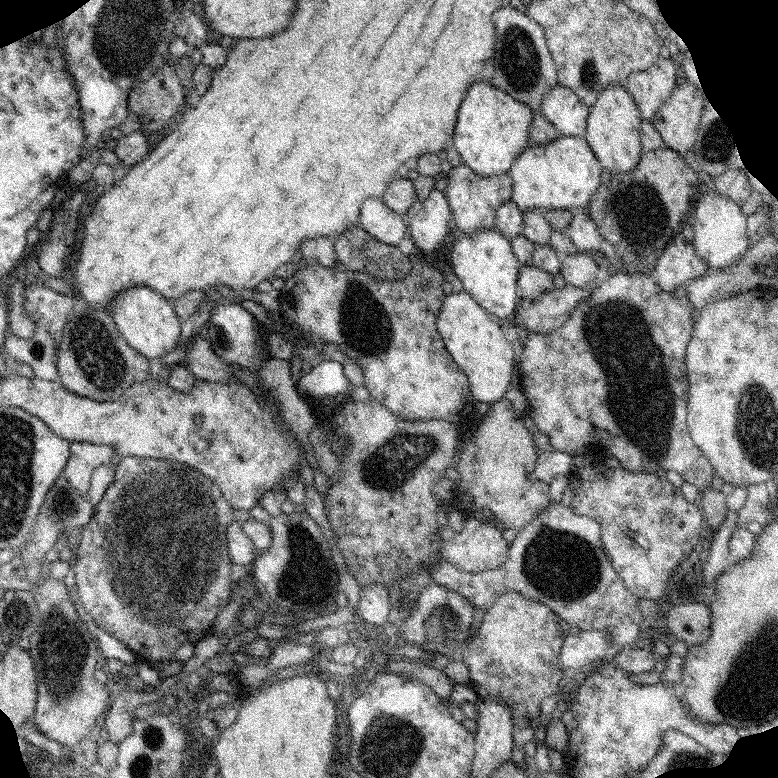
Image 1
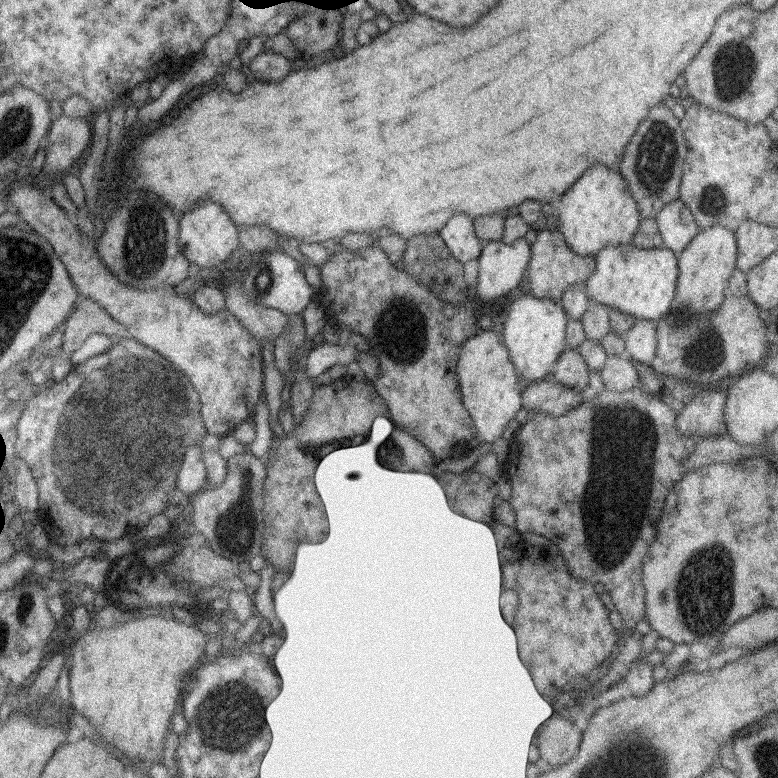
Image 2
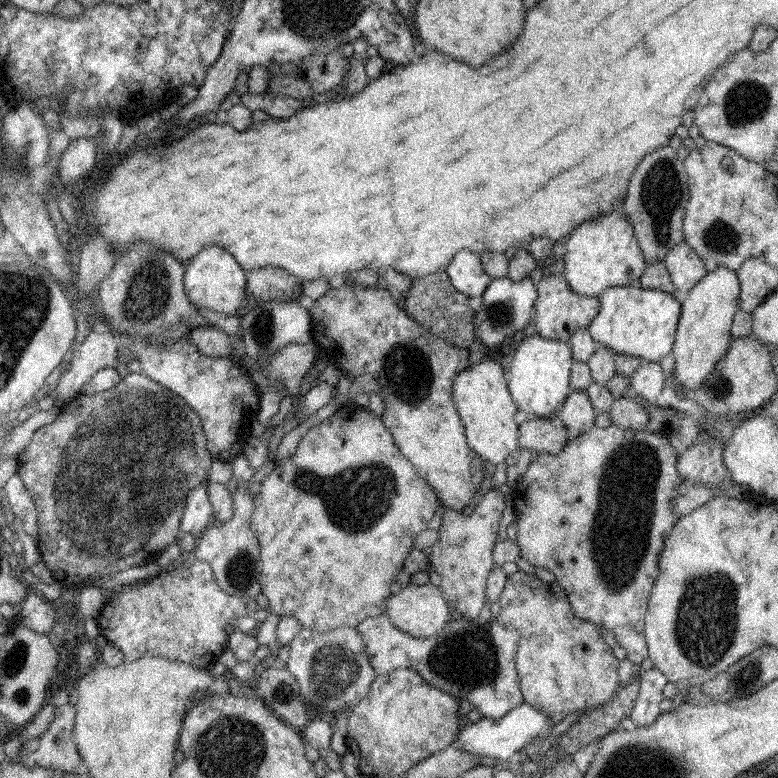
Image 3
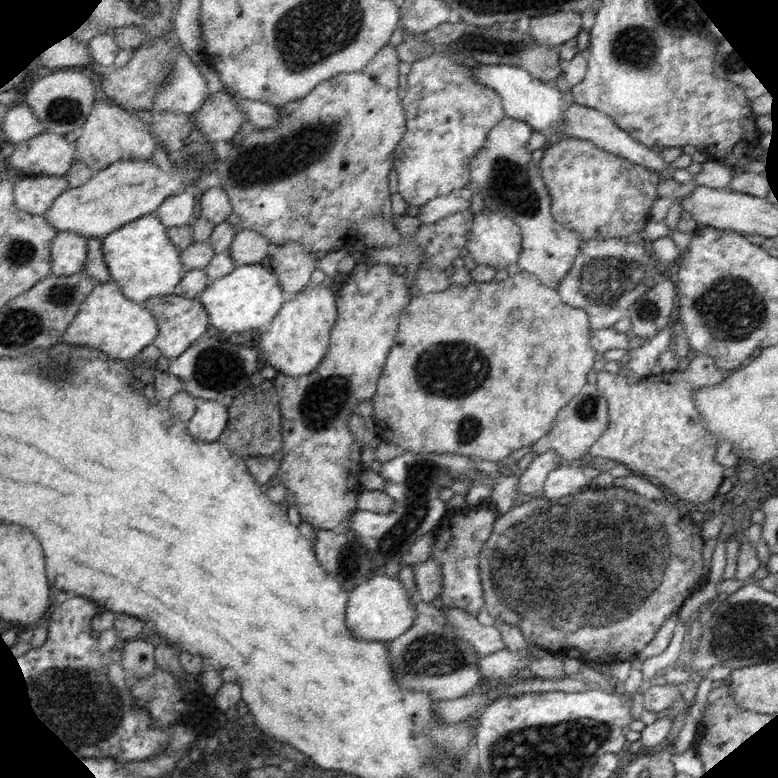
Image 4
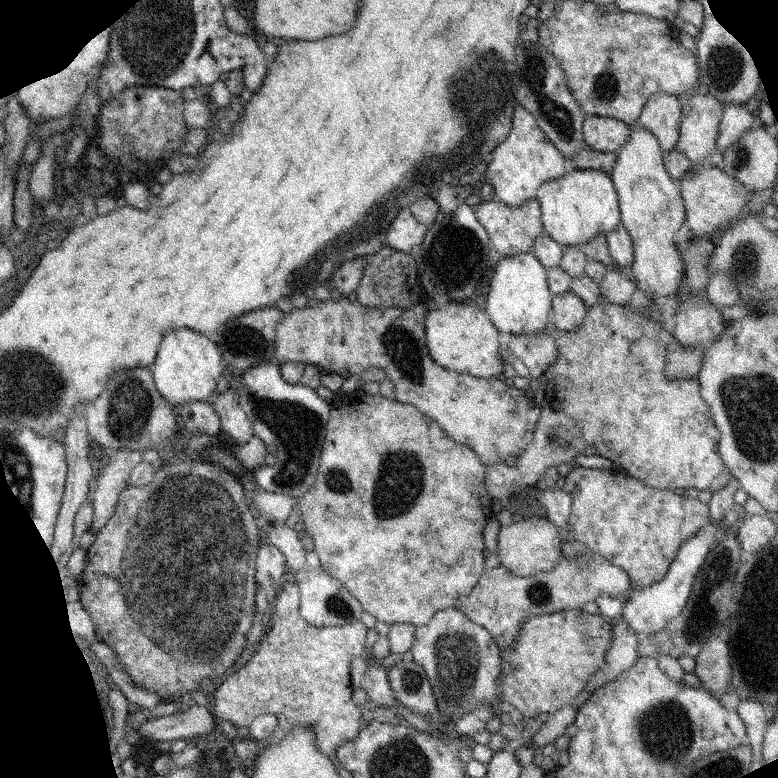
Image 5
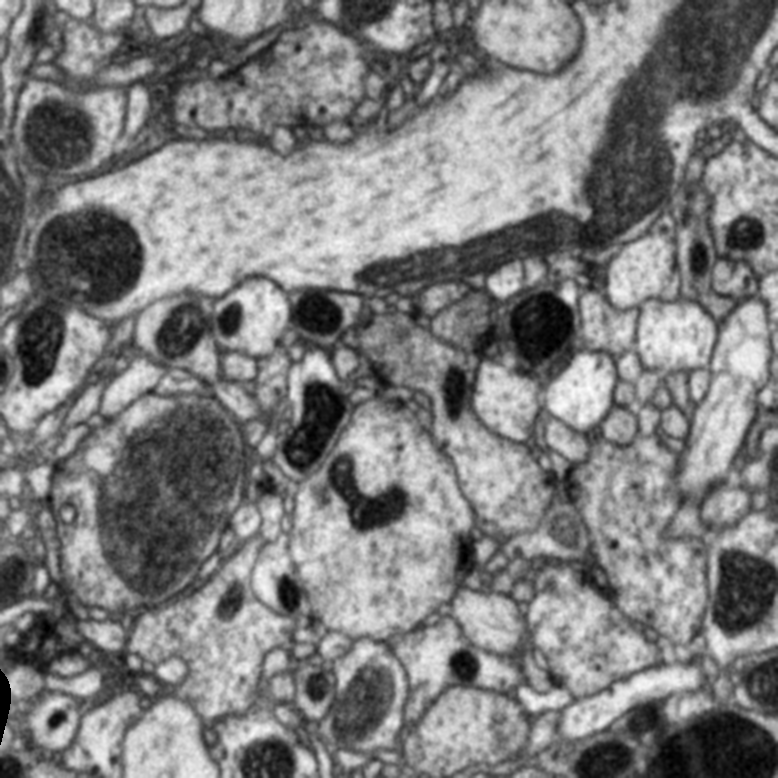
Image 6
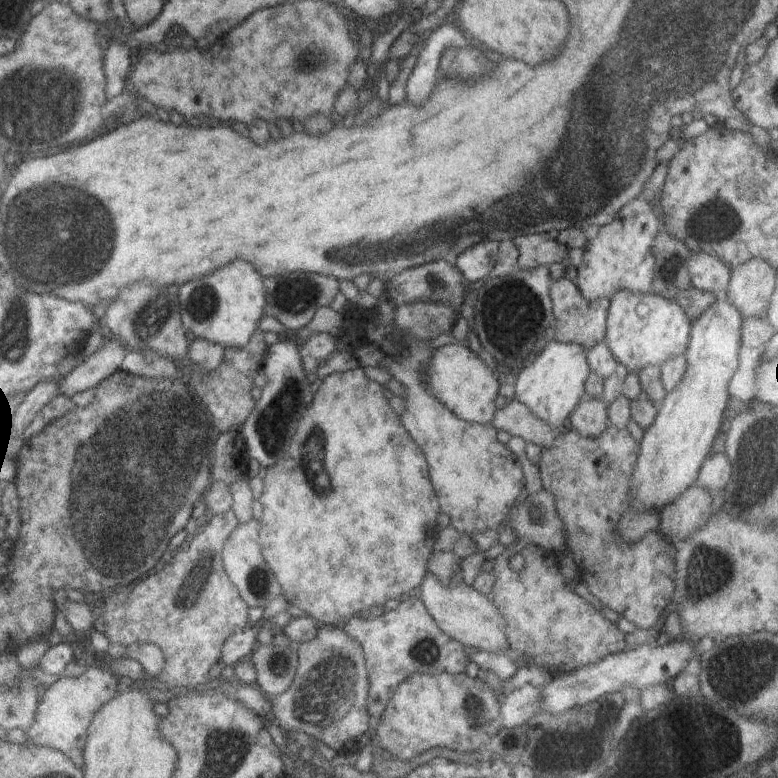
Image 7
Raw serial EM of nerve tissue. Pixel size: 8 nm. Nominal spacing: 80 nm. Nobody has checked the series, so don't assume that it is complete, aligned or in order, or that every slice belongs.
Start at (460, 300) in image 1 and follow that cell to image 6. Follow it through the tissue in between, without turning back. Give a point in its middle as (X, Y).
(505, 400)

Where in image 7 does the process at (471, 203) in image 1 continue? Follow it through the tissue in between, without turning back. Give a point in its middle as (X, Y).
(581, 322)

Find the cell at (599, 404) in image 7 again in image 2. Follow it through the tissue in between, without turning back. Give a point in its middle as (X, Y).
(571, 371)

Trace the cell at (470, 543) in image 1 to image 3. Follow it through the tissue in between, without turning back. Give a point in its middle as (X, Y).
(422, 611)

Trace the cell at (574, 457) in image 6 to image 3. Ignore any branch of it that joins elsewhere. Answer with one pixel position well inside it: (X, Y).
(539, 435)

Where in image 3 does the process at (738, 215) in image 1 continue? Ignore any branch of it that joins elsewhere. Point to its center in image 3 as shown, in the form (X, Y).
(757, 458)

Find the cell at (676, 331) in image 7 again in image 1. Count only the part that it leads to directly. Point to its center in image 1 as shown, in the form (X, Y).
(561, 175)

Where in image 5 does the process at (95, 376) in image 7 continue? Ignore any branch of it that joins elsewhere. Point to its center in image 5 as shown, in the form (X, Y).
(114, 474)

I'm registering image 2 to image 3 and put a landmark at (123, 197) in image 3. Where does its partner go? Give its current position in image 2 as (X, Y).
(121, 167)

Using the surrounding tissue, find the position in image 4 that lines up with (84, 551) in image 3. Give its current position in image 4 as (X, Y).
(662, 553)

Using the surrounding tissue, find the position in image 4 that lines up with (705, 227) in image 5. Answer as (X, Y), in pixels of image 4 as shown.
(140, 124)

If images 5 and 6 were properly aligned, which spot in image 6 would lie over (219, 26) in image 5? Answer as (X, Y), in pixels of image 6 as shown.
(423, 9)

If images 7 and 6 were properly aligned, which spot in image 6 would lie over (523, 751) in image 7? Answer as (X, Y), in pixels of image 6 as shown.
(562, 770)

